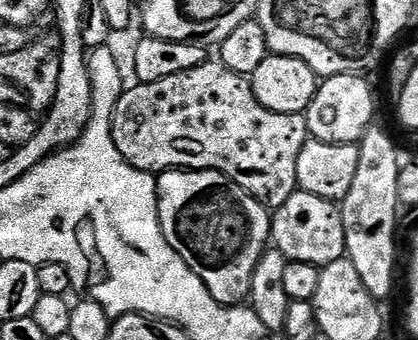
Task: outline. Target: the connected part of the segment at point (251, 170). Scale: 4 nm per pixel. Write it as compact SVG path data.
M206 59L199 67L191 67L187 71L167 75L155 83L130 84L122 92L119 103L115 103L115 111L113 112L113 142L115 147L119 147L119 155L123 155L123 159L127 159L127 163L131 167L154 175L168 173L170 169L213 169L217 173L222 173L227 179L234 181L239 187L243 187L243 191L250 193L258 203L270 211L283 207L283 203L287 203L287 199L291 199L291 195L298 192L297 164L299 163L299 151L303 151L305 142L308 140L310 140L309 124L305 121L304 113L279 115L275 111L267 111L267 107L263 107L263 103L259 103L259 99L255 99L252 80L246 74L231 71L217 59Z

